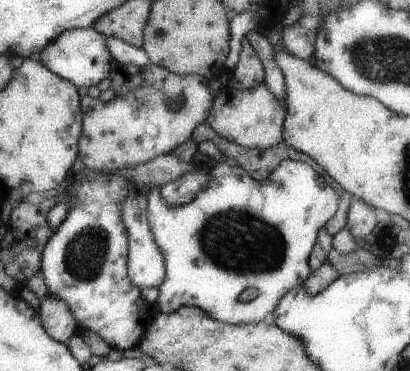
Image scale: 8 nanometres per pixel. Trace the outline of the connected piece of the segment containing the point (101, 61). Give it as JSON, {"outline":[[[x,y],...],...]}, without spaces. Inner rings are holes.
{"outline":[[[93,27],[75,28],[65,32],[57,41],[45,48],[39,58],[49,66],[49,69],[73,81],[79,87],[93,87],[103,79],[109,78],[111,71],[115,69],[115,60],[107,49],[106,39],[104,33]]]}

